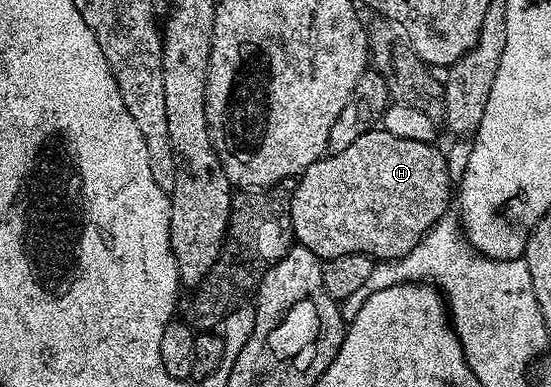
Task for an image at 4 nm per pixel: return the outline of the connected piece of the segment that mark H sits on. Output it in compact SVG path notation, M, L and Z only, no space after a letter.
M376 129L365 133L361 137L357 137L357 141L353 141L353 145L348 145L345 149L341 149L341 153L328 153L323 158L318 159L313 165L309 165L298 176L297 182L294 184L291 192L291 224L295 230L295 238L298 246L309 249L321 261L324 259L332 259L333 257L345 257L349 253L361 253L362 255L370 255L376 261L386 261L388 259L400 259L405 257L405 253L409 253L409 249L413 249L413 245L417 245L423 240L427 232L448 214L450 205L453 203L453 180L449 175L449 169L446 167L446 157L442 150L438 151L435 143L422 143L421 141L405 141L405 137L393 137L393 133L382 129Z

